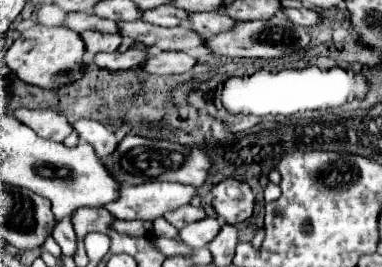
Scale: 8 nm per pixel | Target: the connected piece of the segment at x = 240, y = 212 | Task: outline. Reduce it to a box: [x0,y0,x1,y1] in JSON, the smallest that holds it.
[212,179,254,225]

